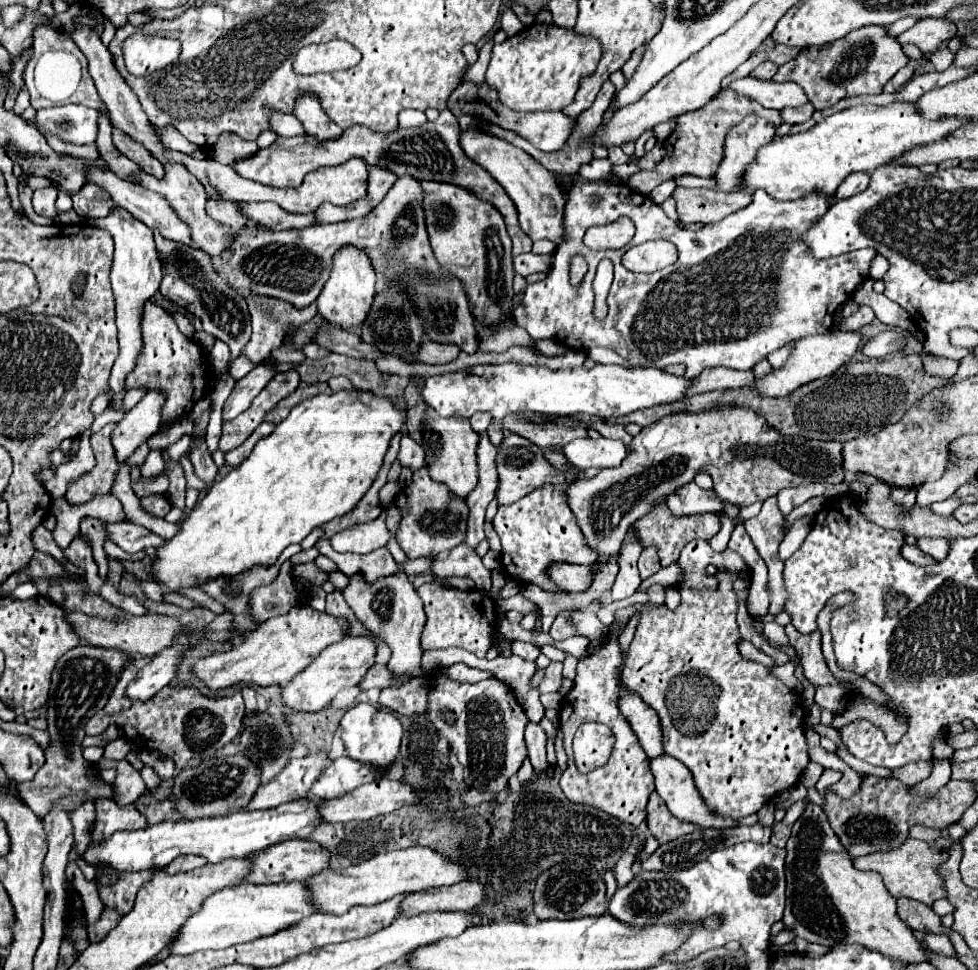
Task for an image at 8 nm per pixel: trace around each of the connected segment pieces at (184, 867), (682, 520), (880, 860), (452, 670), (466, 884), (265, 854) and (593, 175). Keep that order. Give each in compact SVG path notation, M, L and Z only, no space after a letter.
M183 855L183 857L177 857L173 863L169 863L169 867L165 871L169 871L171 875L175 875L177 871L191 871L191 869L197 869L197 867L203 867L207 861L201 859L201 857L193 857L193 855Z
M657 503L653 507L653 511L649 511L647 515L643 515L641 519L637 519L633 523L635 529L635 537L641 543L641 547L657 547L657 555L661 561L661 567L667 567L671 563L675 563L679 559L681 549L693 541L693 539L705 539L709 541L719 529L719 517L715 513L701 513L701 515L687 515L687 517L677 517L673 515L665 503Z
M907 839L907 843L903 843L897 851L857 857L857 859L853 859L853 865L859 871L877 871L885 879L885 887L889 889L889 893L893 897L909 897L909 899L915 899L915 901L931 907L937 899L947 897L943 879L937 873L937 867L941 863L945 863L947 859L949 859L949 855L945 851L939 851L939 849L935 849L929 843L919 841L919 839Z
M455 663L451 667L447 667L447 673L451 679L455 681L465 681L465 683L477 683L483 679L491 679L493 673L491 671L481 671L481 669L471 669L463 663Z
M461 881L449 887L407 895L401 901L399 915L413 917L413 915L431 913L431 911L469 911L481 903L483 903L483 887L473 881Z
M287 839L273 847L261 849L253 855L247 855L251 861L251 869L245 875L245 883L281 883L281 881L305 881L309 875L317 875L317 871L325 869L325 851L307 839Z
M597 159L583 165L579 175L587 181L607 181L613 177L613 165L609 159Z

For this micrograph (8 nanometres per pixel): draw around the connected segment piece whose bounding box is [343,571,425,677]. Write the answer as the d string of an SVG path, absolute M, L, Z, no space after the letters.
M399 571L389 579L379 579L373 585L367 585L361 577L351 577L349 587L343 591L347 605L353 609L357 619L383 643L391 649L391 659L387 661L387 669L395 677L419 677L421 675L421 655L423 649L419 645L419 637L425 625L425 611L421 597L409 583L407 575Z

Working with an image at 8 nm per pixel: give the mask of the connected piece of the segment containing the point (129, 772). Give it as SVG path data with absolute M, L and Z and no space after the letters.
M101 758L97 763L97 768L99 770L113 768L117 771L113 787L115 787L115 801L119 805L135 803L147 788L140 773L125 759L112 761Z

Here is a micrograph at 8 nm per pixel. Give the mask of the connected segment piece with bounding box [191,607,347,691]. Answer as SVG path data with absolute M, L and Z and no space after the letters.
M297 607L289 611L289 615L279 615L267 619L253 633L249 633L241 643L233 645L233 649L225 653L213 653L205 659L199 659L191 673L201 679L207 689L219 691L237 683L247 685L285 685L293 675L301 673L325 647L337 643L347 633L347 623L343 619L335 619L327 613L315 613L311 607Z

